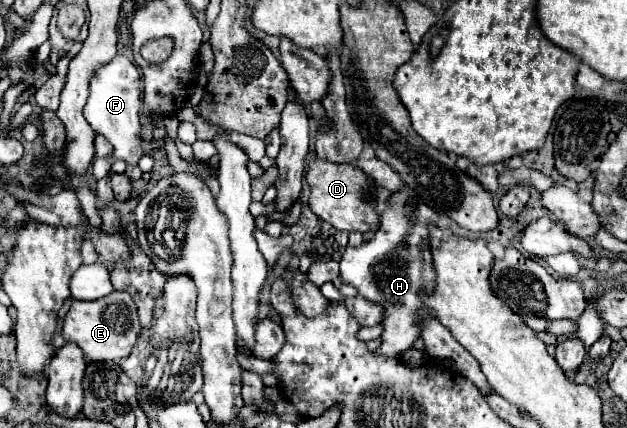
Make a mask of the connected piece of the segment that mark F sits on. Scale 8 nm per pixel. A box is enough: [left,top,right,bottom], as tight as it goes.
[84,54,144,180]

